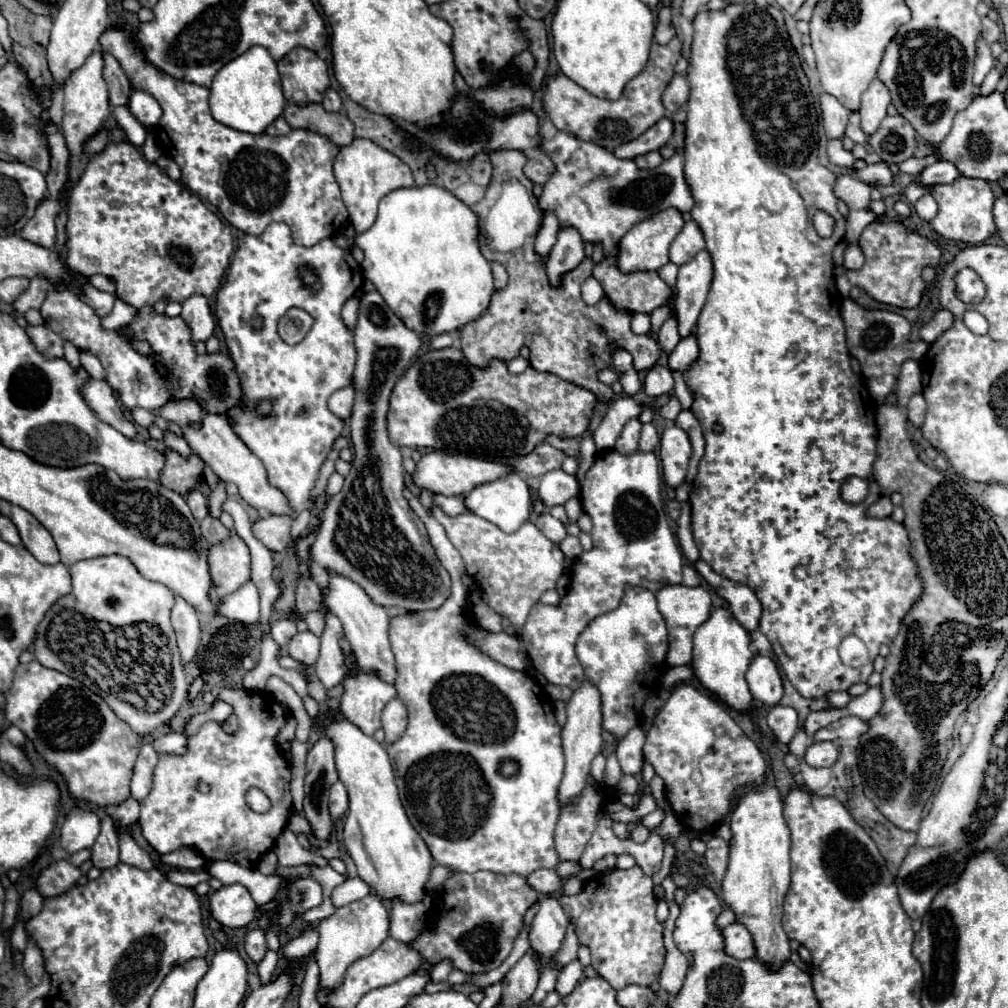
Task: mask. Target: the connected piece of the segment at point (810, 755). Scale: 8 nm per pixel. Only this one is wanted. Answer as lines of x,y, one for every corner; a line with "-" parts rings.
816,741
804,755
810,767
832,767
838,761
838,745
832,741

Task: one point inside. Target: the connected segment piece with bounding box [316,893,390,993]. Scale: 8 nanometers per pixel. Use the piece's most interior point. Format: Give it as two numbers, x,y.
355,930

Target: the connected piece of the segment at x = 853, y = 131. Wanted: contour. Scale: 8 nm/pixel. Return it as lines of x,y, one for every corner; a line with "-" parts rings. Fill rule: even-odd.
850,113
850,121
846,125
846,137
850,137
854,143
866,143
868,137
860,131
860,113

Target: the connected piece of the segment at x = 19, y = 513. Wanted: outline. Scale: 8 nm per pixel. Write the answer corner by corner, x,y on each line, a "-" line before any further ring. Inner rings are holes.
6,503
6,515
10,517
10,521
18,527
18,533
22,537
22,545
40,561
46,565
54,565
60,561
56,543
52,539
52,535
46,531
46,527
42,527
38,523
38,519
20,509
18,505
8,505

